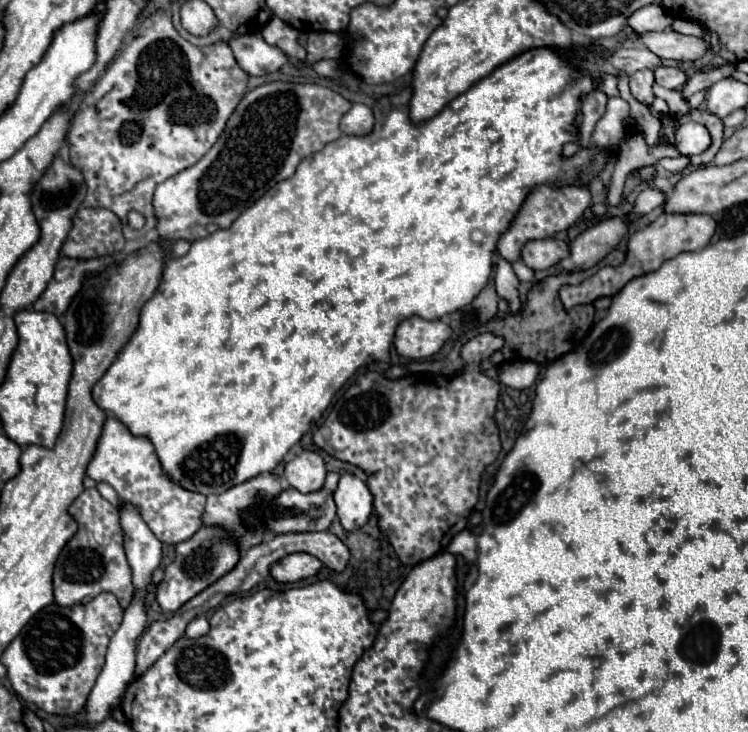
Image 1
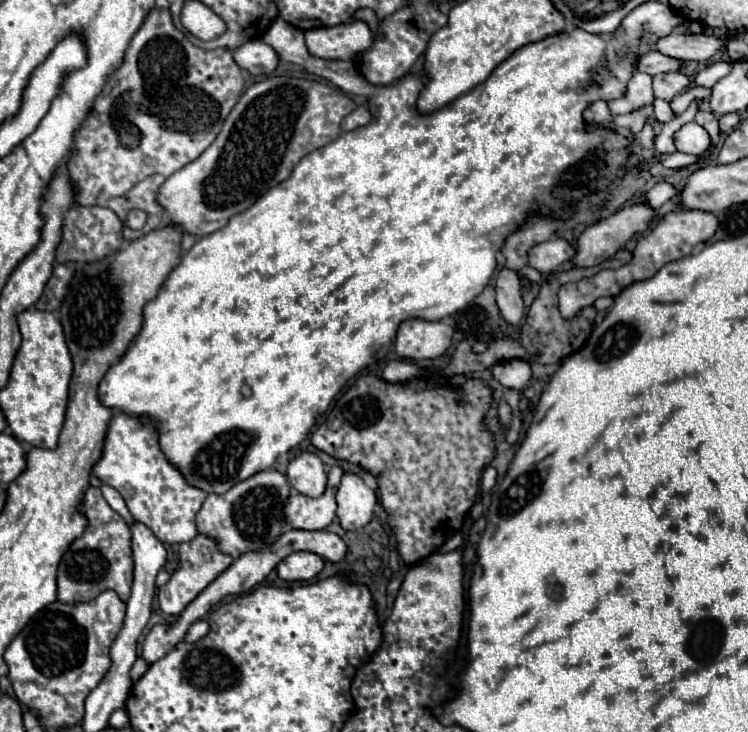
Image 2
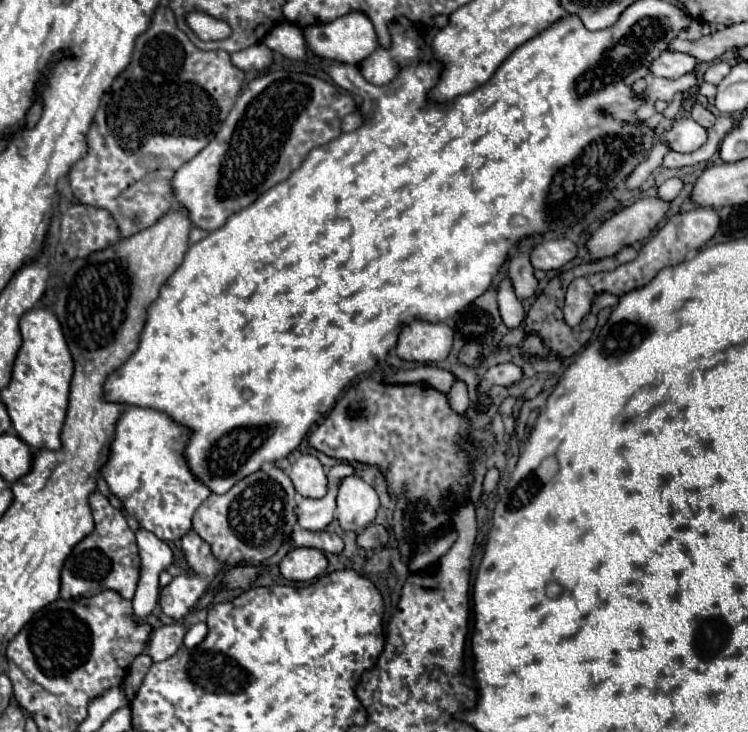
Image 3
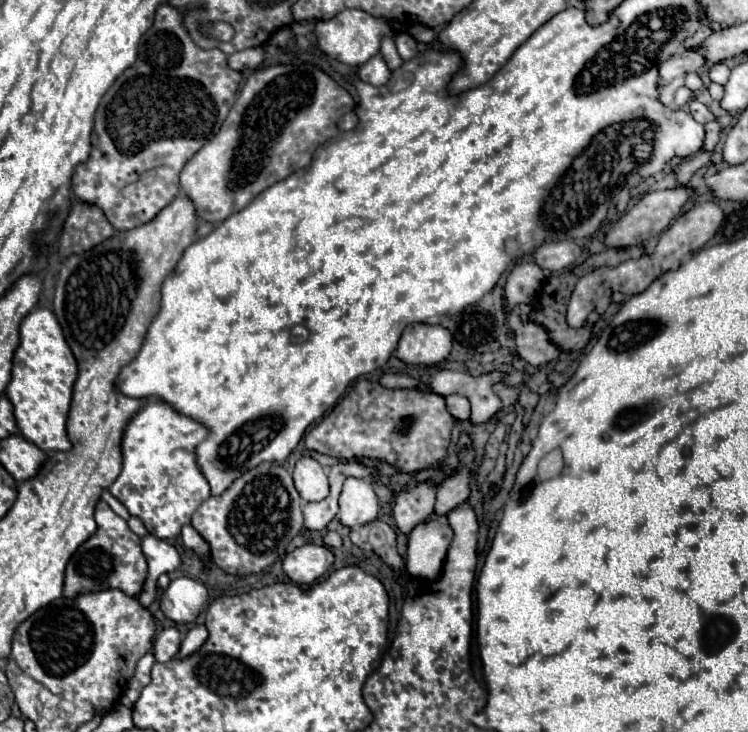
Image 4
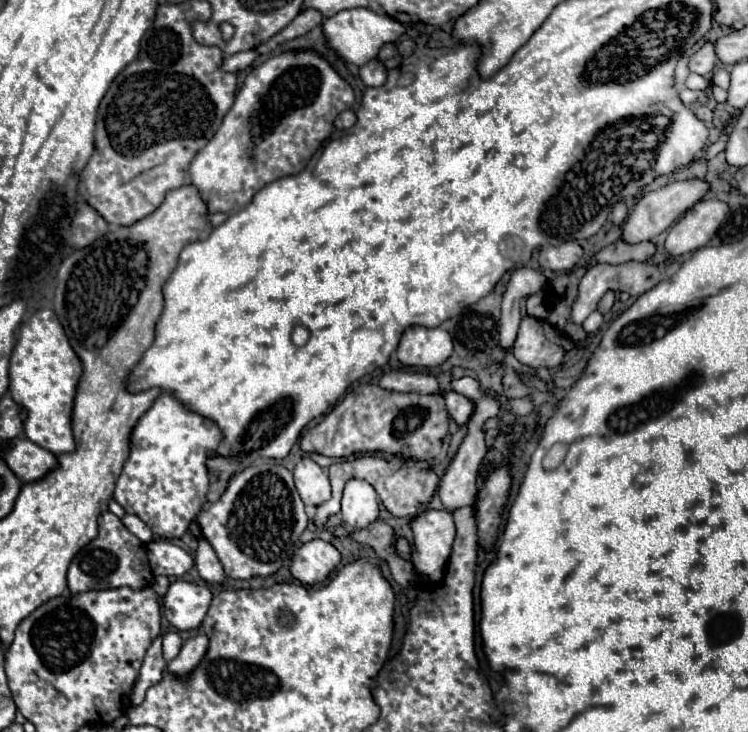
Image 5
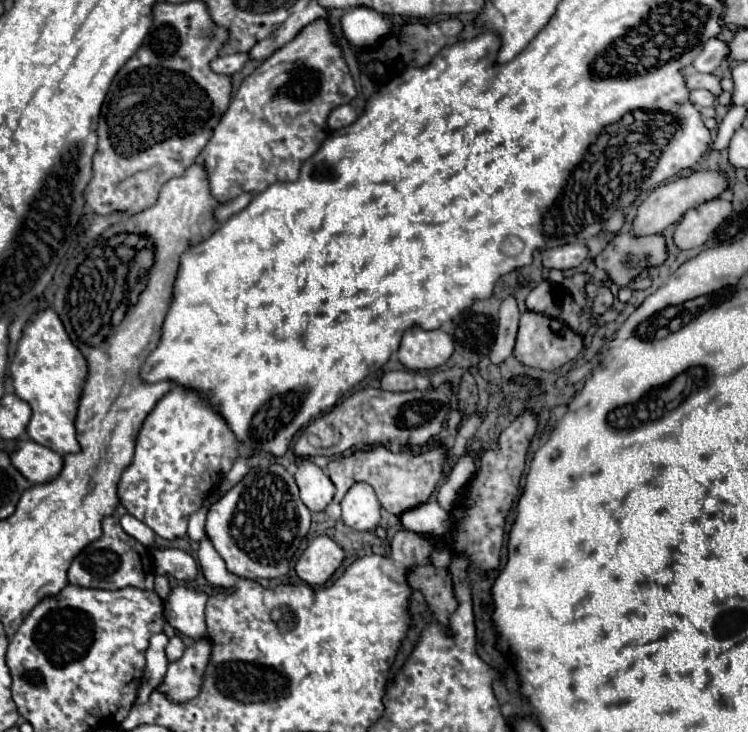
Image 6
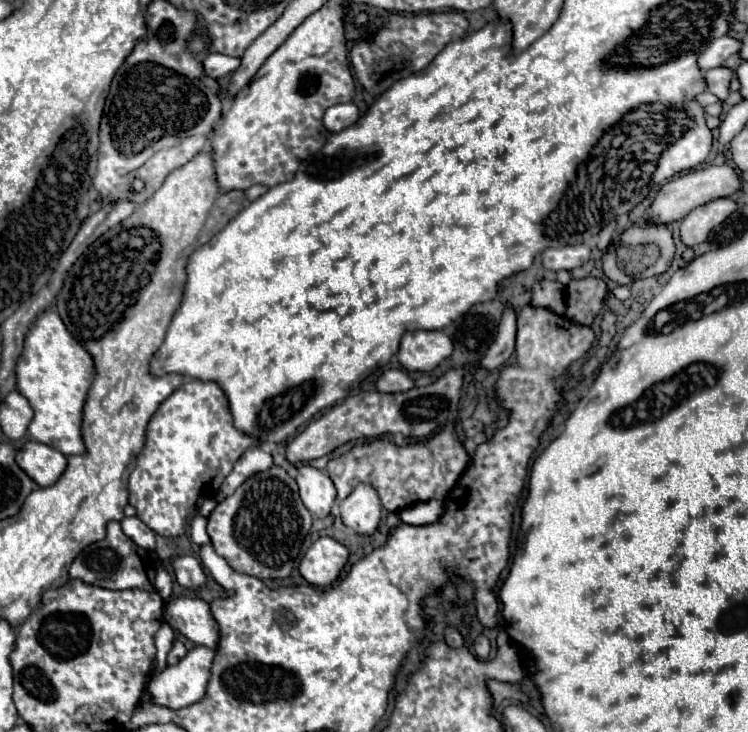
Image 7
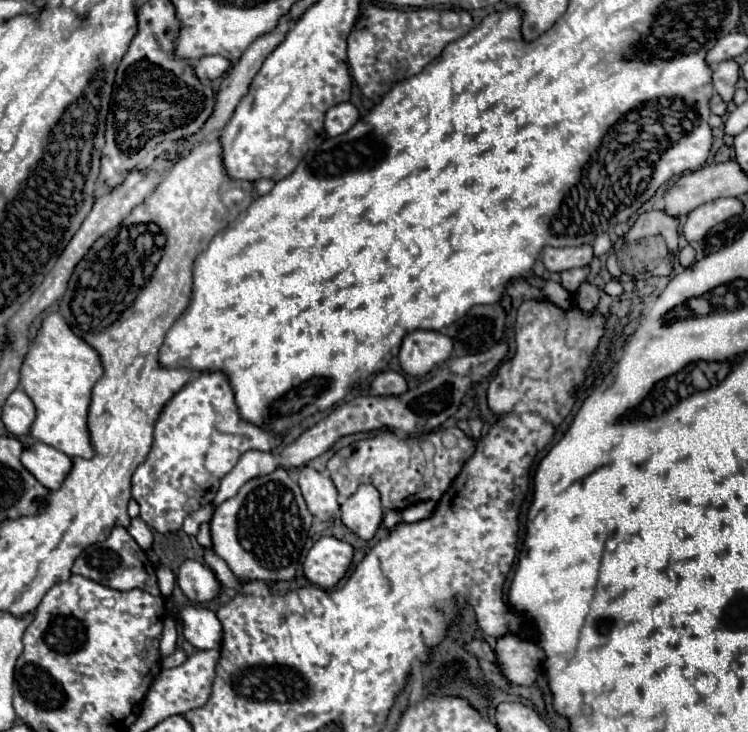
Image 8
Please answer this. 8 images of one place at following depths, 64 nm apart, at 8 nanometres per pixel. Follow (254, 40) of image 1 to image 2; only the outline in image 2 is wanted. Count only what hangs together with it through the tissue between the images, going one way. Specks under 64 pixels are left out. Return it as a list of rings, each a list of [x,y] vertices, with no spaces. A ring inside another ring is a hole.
[[[252,38],[234,50],[234,60],[252,76],[264,76],[276,70],[280,56],[262,38]]]

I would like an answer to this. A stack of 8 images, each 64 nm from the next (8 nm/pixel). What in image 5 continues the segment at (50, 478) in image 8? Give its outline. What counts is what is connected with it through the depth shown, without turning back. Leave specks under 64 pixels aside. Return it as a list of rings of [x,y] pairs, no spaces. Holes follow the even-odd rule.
[[[28,438],[10,440],[4,448],[4,462],[22,482],[36,482],[36,478],[56,468],[56,456]]]

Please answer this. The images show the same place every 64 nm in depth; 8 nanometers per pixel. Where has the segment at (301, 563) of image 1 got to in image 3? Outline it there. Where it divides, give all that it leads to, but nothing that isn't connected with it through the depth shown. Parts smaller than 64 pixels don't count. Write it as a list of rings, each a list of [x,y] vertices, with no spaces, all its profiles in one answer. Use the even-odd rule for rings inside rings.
[[[296,548],[280,562],[280,574],[292,582],[308,582],[318,578],[328,566],[324,552],[314,548]]]

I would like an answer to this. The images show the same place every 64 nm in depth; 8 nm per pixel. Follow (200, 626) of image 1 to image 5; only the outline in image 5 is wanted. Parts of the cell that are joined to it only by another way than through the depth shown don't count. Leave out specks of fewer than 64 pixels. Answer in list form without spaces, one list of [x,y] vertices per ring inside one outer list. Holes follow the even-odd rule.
[[[200,632],[200,634],[196,634],[196,636],[188,638],[188,640],[184,642],[180,654],[168,664],[168,668],[170,668],[172,672],[190,672],[190,668],[194,668],[194,666],[200,662],[200,658],[204,656],[206,648],[208,648],[208,638],[206,638],[206,634]]]

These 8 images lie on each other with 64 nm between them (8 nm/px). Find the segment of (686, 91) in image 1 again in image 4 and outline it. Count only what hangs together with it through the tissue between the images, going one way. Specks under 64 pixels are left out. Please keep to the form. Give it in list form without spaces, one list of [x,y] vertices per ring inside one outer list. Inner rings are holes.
[[[718,62],[718,64],[714,64],[714,66],[708,70],[708,76],[710,76],[712,82],[724,86],[726,80],[728,80],[728,76],[730,76],[730,68],[728,68],[724,62]]]

